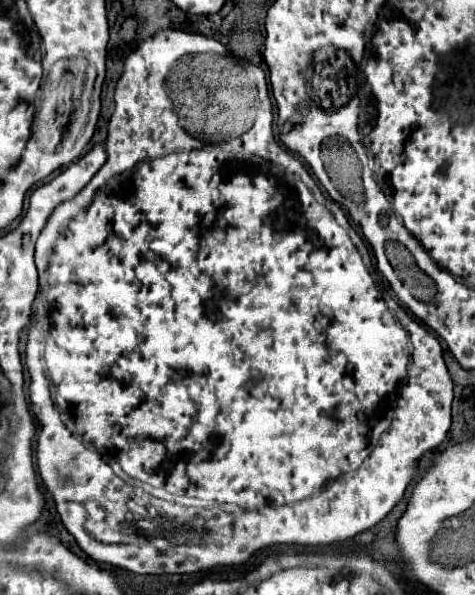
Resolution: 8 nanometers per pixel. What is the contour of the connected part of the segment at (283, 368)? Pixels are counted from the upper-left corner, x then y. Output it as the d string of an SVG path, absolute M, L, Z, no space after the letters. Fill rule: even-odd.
M162 29L156 35L144 39L126 57L122 77L116 83L114 101L116 101L116 109L110 117L108 139L106 139L108 159L104 167L92 177L92 181L74 199L74 203L86 203L86 207L82 207L82 211L78 211L78 215L74 215L74 219L66 223L66 231L62 225L60 227L46 225L36 241L36 263L46 267L48 263L52 265L48 267L48 271L40 271L42 283L40 283L36 305L40 303L42 307L32 307L32 321L36 319L34 325L38 325L40 329L32 329L32 323L30 323L28 341L26 341L26 361L28 361L26 365L30 369L30 379L32 379L30 383L32 413L40 423L38 441L36 441L38 473L42 477L44 487L52 493L56 501L56 509L64 527L74 535L80 549L86 555L90 555L94 561L120 565L122 569L128 569L140 575L174 575L174 573L182 575L182 573L206 571L218 565L242 565L248 561L250 555L270 545L278 545L278 543L330 545L344 539L352 539L358 533L372 529L402 499L408 483L412 481L418 459L426 451L438 447L448 435L452 421L454 391L452 391L453 382L446 369L438 339L432 333L428 333L424 327L420 327L414 321L414 317L410 317L392 299L386 299L380 295L374 283L374 275L368 273L369 267L372 266L370 252L364 240L351 226L348 217L344 218L344 211L340 205L330 199L314 199L310 189L302 183L300 173L306 173L304 165L294 155L290 155L282 145L278 145L274 139L272 101L268 95L266 75L258 65L246 59L232 57L228 49L222 43L218 43L218 39L214 43L206 43L206 35L200 35L200 33ZM244 111L246 113L258 111L258 115L266 115L266 119L254 119L256 123L246 129L248 133L244 133ZM392 409L394 409L394 417L388 429L378 435L378 443L376 443L374 429ZM184 507L198 507L198 509L210 509L210 511L222 509L222 511L216 511L218 515L212 517L212 525L222 525L224 523L222 517L226 517L226 525L230 527L230 531L228 535L226 531L222 533L210 531L213 537L208 539L210 543L206 545L222 543L222 547L218 547L214 555L206 555L206 551L182 551L182 547L170 545L166 539L162 539L165 538L164 533L159 532L157 536L140 535L140 531L137 532L131 525L134 511L139 511L142 518L170 518L172 513L183 512L183 510L185 512Z

